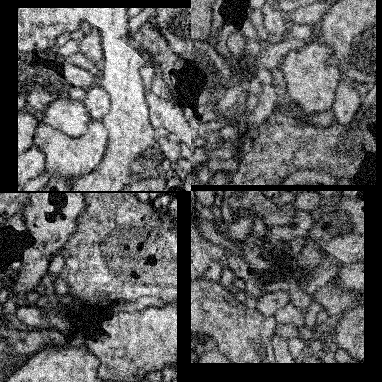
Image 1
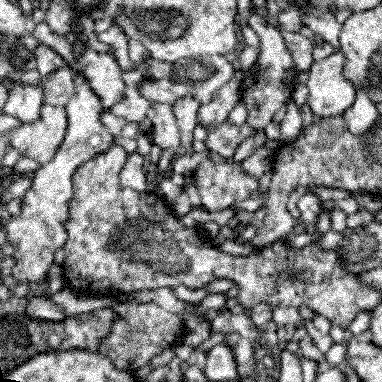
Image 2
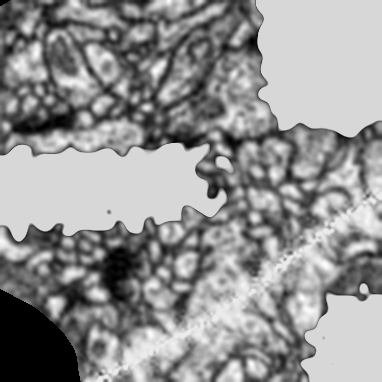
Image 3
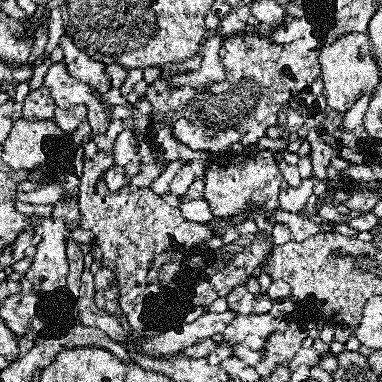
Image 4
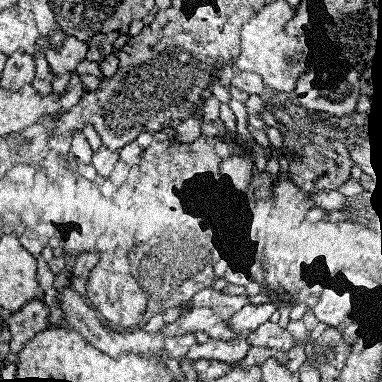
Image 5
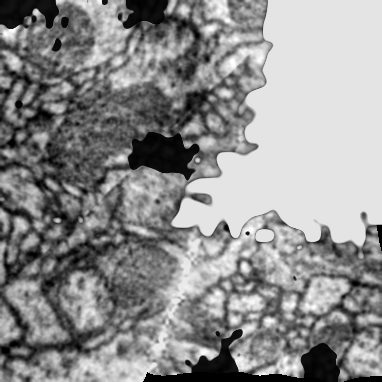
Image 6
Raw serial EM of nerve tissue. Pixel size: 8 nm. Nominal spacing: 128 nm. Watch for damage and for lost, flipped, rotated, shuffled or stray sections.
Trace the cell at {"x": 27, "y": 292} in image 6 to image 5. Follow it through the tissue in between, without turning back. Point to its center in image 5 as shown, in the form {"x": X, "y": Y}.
{"x": 79, "y": 316}

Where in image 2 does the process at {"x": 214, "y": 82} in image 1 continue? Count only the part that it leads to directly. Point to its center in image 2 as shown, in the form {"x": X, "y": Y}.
{"x": 201, "y": 77}

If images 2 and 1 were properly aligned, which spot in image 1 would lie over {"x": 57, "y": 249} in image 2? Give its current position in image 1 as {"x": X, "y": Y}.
{"x": 56, "y": 263}

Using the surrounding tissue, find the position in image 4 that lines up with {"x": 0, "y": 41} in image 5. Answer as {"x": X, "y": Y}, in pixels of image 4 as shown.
{"x": 17, "y": 78}

